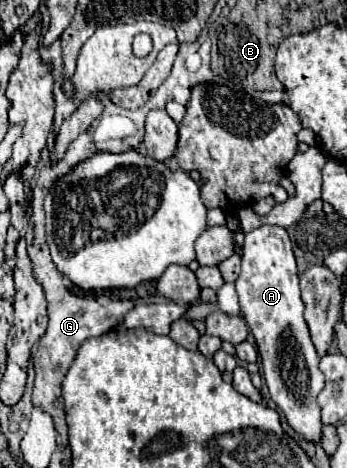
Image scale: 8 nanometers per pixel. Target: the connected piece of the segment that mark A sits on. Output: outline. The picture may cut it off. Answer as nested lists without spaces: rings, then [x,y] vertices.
[[[261,225],[245,233],[241,275],[235,281],[241,313],[251,329],[259,347],[263,375],[271,393],[271,399],[285,413],[289,425],[309,441],[321,437],[321,409],[317,395],[325,385],[325,377],[319,371],[319,355],[311,341],[309,327],[303,311],[305,303],[299,293],[297,263],[291,247],[291,239],[283,227]]]

